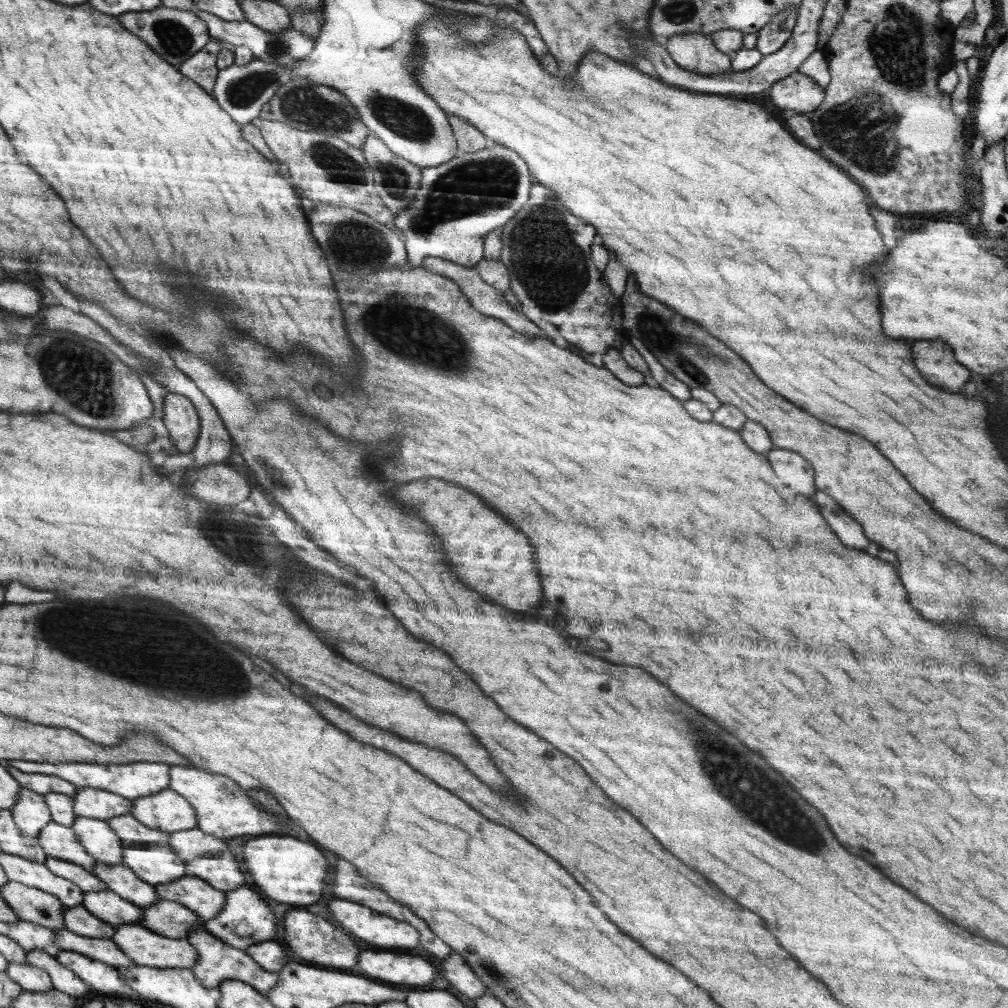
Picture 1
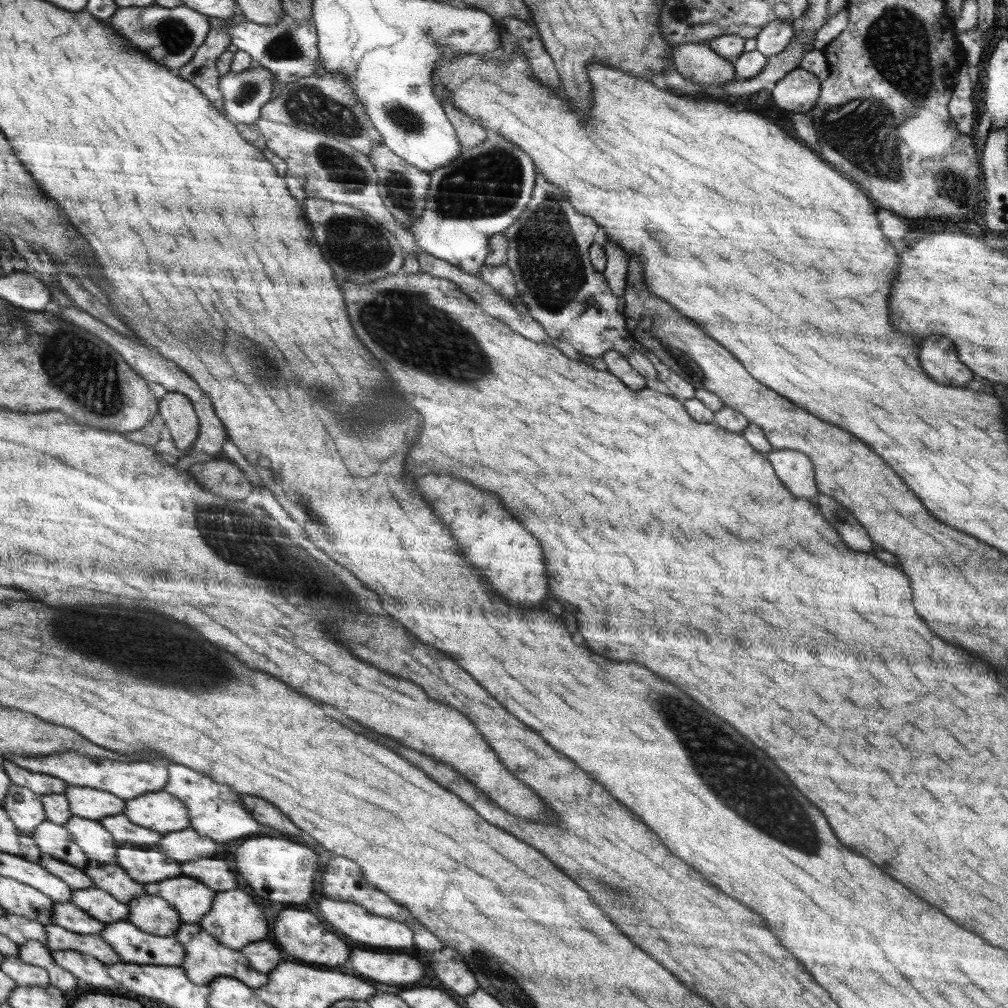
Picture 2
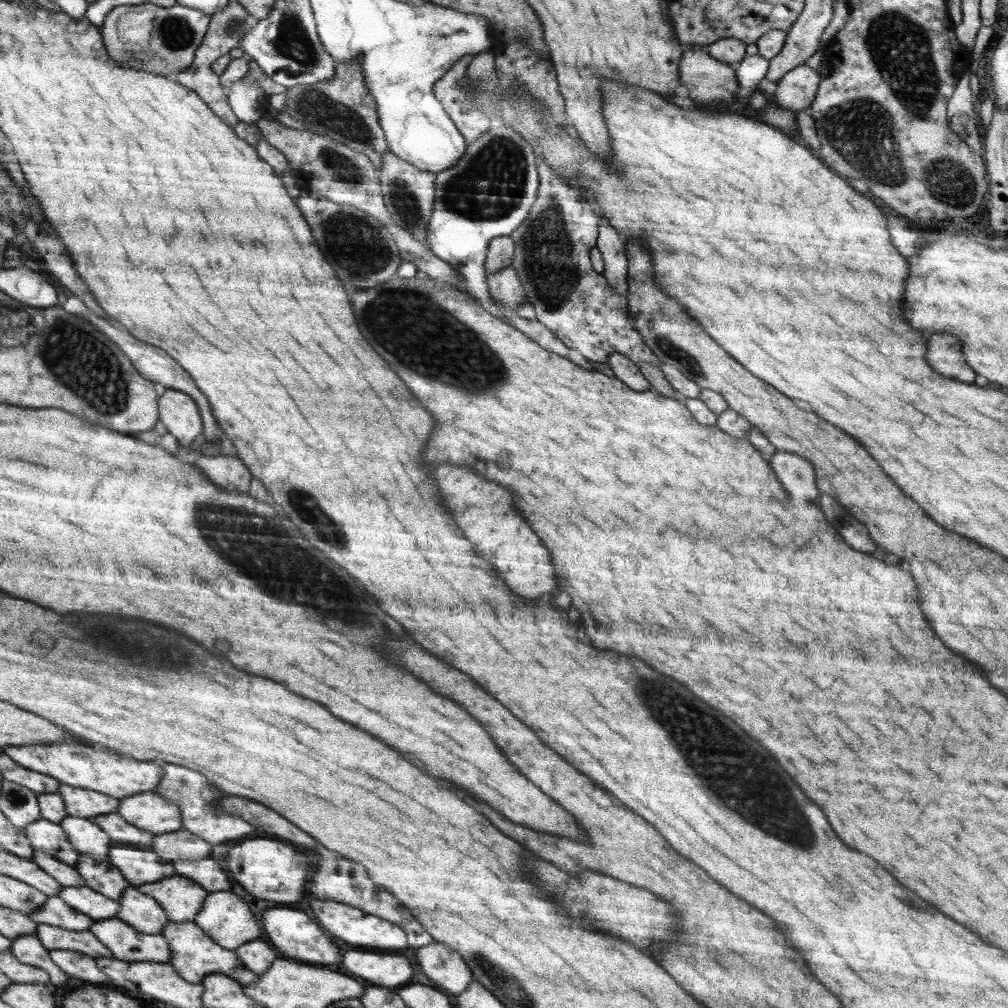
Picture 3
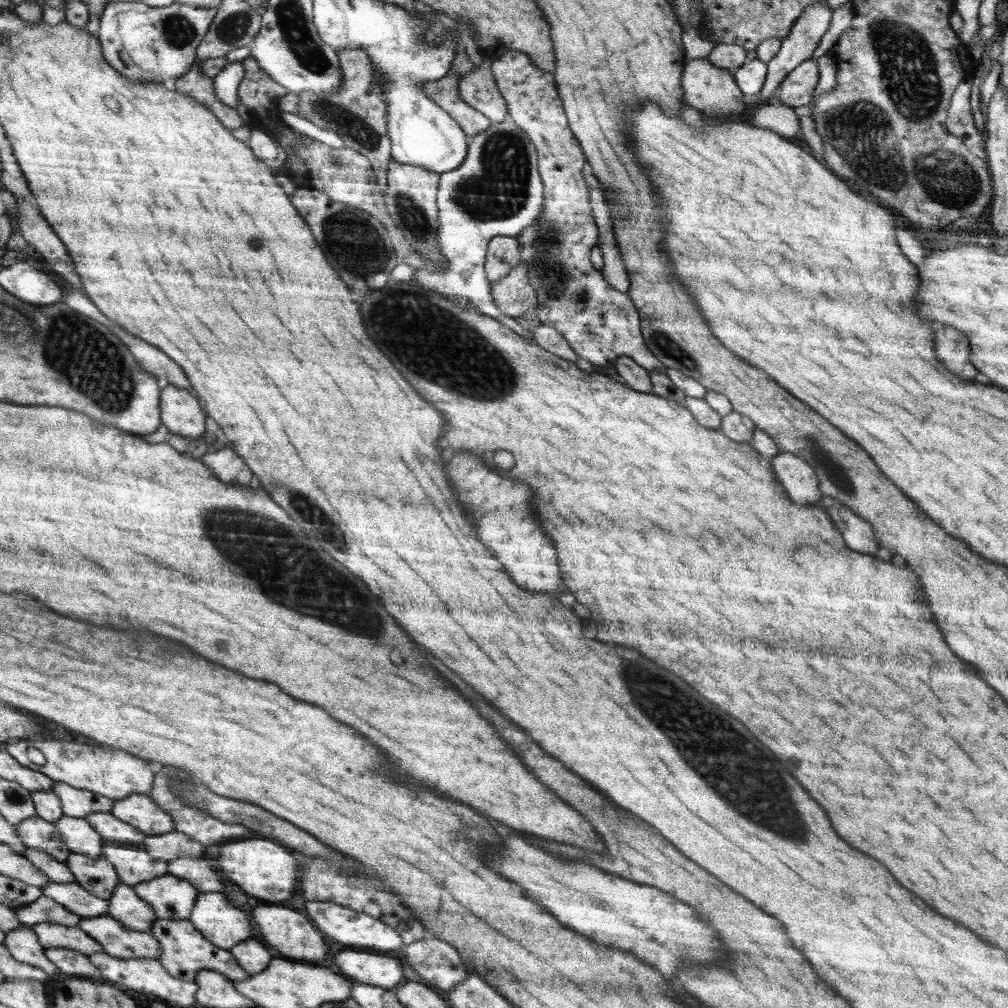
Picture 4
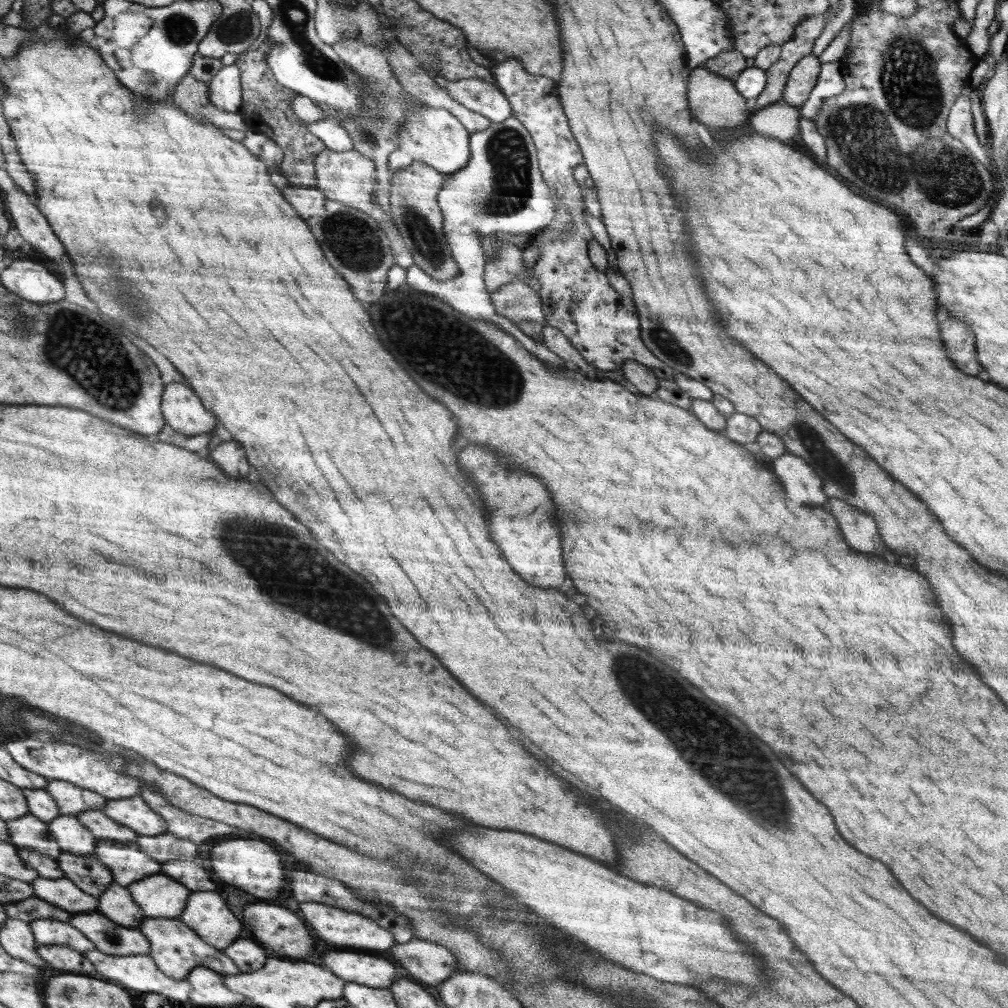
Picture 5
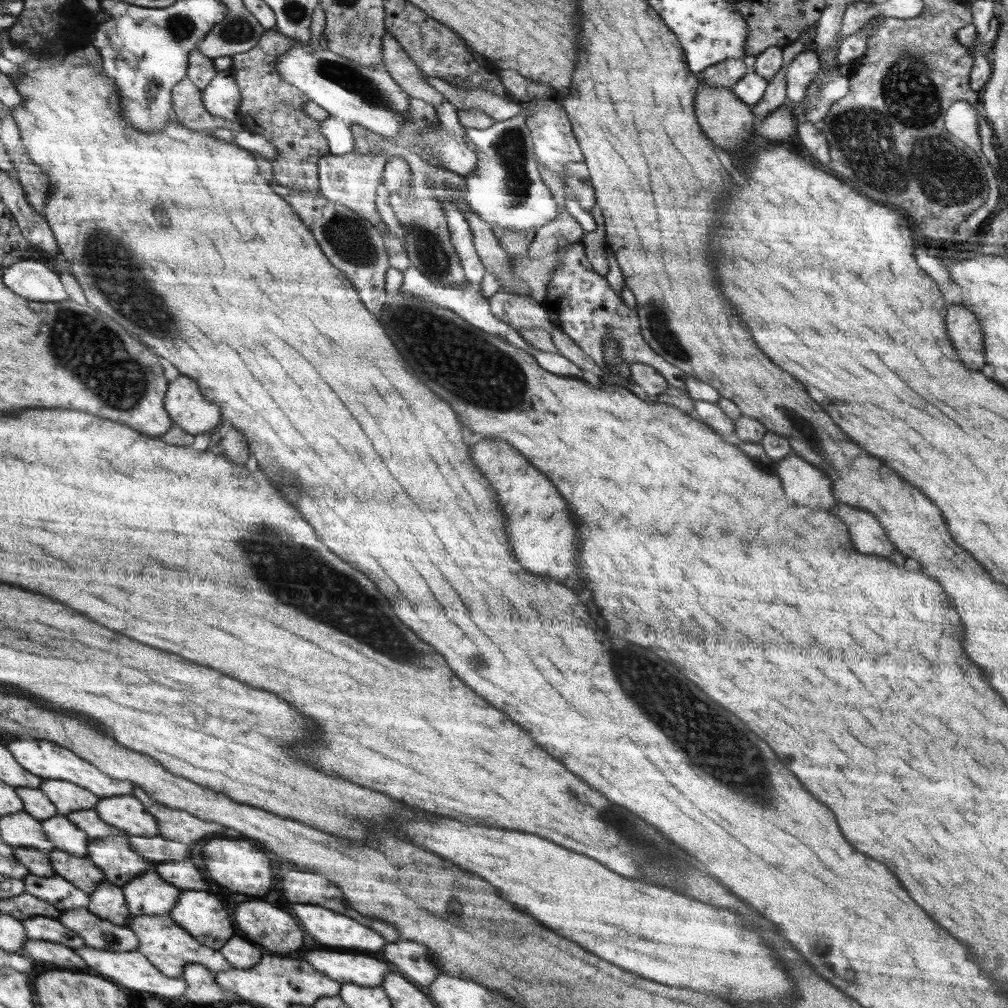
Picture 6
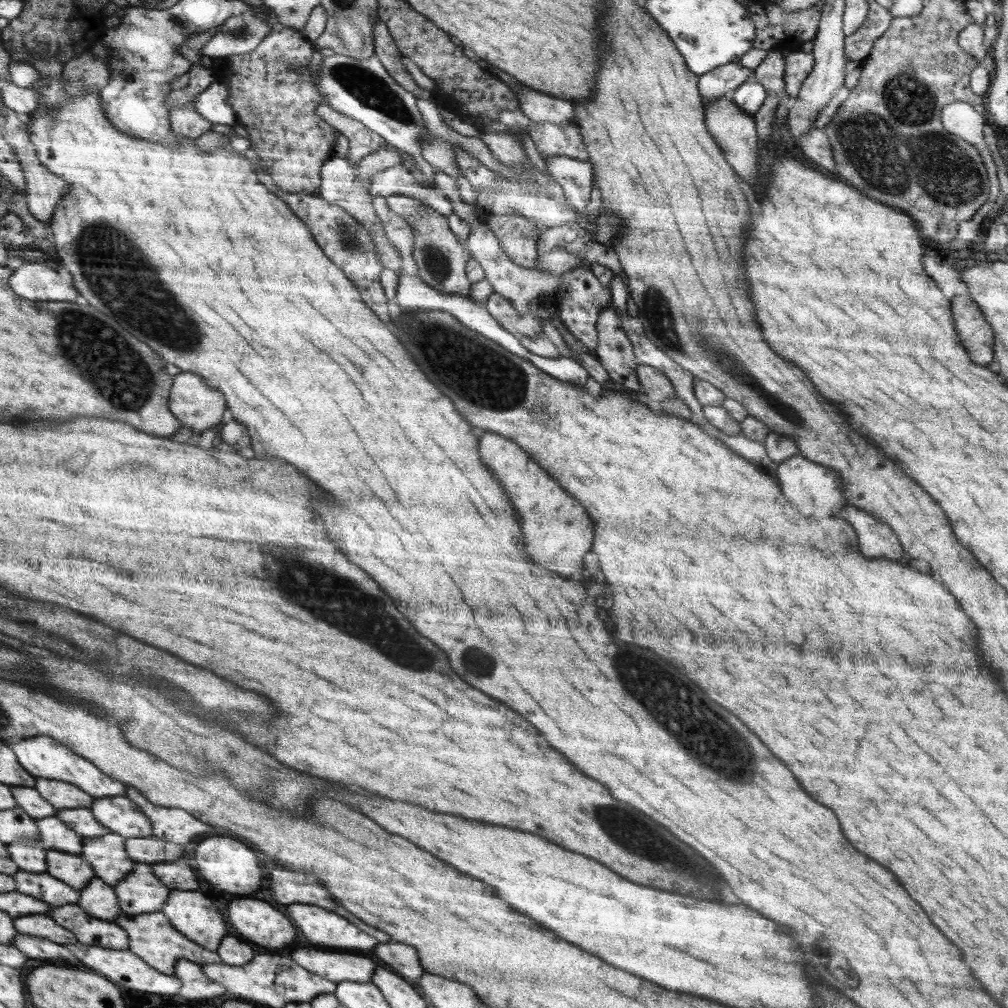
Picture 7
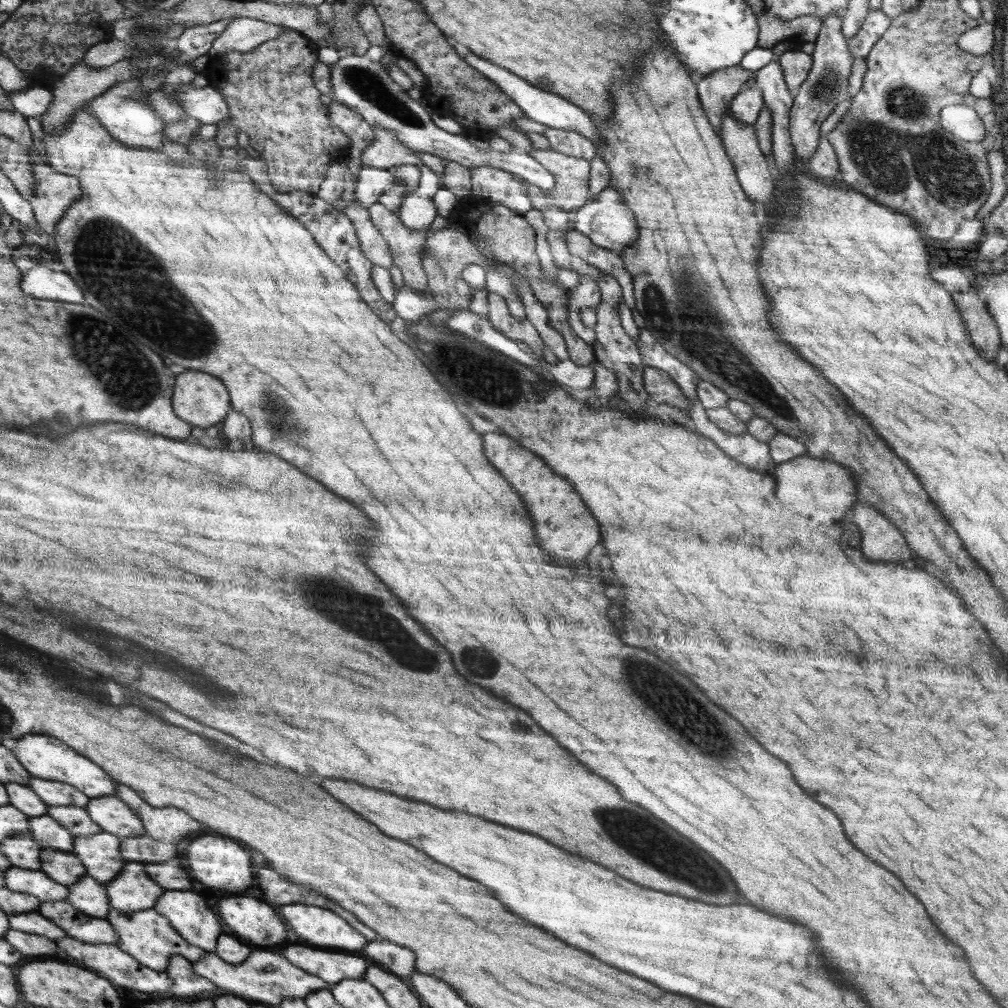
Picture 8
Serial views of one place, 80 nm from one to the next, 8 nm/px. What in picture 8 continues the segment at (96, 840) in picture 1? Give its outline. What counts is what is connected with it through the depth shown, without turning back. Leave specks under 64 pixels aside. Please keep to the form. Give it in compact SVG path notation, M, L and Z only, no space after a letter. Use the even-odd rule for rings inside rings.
M51 816L31 817L32 832L30 836L42 847L72 852L75 836L64 826L58 824Z

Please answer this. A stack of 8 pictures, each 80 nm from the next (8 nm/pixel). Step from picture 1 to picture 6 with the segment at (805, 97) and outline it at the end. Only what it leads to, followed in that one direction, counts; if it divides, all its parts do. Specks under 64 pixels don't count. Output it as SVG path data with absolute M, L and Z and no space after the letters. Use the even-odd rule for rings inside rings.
M812 50L794 57L785 72L789 105L800 102L805 97L807 86L812 84L820 67L821 60Z

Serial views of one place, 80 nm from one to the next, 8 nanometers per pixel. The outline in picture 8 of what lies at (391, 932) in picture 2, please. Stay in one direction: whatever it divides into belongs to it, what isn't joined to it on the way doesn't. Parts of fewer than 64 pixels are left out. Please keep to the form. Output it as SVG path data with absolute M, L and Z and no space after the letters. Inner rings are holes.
M288 904L288 908L280 908L280 914L287 920L296 938L306 942L310 940L318 946L332 946L334 950L358 950L368 942L363 933L356 932L338 914L324 908Z

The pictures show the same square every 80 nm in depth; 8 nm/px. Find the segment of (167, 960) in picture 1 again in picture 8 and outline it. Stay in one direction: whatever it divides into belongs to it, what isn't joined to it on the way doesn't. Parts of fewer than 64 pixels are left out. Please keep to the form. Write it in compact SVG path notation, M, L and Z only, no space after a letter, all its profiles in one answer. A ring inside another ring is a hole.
M65 900L41 901L40 908L36 911L65 930L68 937L92 944L117 946L119 943L119 933L110 921L88 915Z

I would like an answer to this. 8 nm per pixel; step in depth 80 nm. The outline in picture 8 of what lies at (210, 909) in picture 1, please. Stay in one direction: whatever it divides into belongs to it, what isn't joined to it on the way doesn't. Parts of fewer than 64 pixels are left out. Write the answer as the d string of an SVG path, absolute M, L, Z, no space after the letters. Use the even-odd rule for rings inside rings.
M127 861L106 887L112 909L124 913L154 909L165 890L147 875L145 864L134 861Z

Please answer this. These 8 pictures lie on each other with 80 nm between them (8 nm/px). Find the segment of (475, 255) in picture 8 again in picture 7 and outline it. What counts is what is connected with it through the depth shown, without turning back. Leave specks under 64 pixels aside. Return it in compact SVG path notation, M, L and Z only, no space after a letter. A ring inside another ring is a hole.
M415 197L388 198L390 208L407 220L415 234L415 247L413 252L418 275L428 286L442 291L464 296L470 296L471 282L467 280L464 267L466 262L473 258L465 242L460 242L459 236L451 231L448 217L440 212L436 212L430 204L423 204Z

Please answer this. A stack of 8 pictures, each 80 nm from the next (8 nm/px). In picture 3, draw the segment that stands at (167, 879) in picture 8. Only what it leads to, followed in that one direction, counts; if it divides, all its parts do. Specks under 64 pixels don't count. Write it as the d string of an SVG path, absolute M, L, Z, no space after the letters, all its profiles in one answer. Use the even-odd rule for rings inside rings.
M212 858L193 860L175 860L172 862L176 874L198 882L211 894L218 891L230 891L231 878L227 869Z

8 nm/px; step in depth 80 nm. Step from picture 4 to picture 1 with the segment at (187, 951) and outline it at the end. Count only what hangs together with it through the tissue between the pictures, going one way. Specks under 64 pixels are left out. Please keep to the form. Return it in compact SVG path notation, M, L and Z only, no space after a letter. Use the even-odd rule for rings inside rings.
M196 927L195 931L192 931L185 939L195 945L200 953L199 962L191 968L191 971L208 988L216 988L229 980L241 980L266 994L272 987L280 984L278 972L268 972L245 949L236 948L234 945L220 940L219 937L210 934L206 929Z

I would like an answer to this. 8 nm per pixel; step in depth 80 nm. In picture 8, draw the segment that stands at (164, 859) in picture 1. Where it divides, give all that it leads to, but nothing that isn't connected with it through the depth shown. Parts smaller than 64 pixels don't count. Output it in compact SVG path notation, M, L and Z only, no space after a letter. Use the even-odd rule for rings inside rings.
M110 832L92 836L76 835L72 852L87 867L87 875L106 884L126 866L122 857L122 842Z

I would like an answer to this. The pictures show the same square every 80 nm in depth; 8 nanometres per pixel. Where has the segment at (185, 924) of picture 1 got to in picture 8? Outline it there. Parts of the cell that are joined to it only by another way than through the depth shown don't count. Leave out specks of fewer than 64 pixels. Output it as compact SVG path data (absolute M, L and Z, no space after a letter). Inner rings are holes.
M86 874L69 888L71 895L66 901L76 906L76 909L103 919L110 914L111 898L108 897L106 884L100 883L95 877Z

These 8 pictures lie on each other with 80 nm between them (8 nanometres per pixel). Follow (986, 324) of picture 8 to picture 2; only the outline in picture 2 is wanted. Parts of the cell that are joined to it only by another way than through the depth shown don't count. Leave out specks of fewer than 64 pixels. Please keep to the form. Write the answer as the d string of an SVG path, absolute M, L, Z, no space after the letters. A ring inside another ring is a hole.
M928 336L920 346L920 364L936 382L962 386L974 378L972 370L968 370L960 360L958 352L952 346L952 340L944 336Z

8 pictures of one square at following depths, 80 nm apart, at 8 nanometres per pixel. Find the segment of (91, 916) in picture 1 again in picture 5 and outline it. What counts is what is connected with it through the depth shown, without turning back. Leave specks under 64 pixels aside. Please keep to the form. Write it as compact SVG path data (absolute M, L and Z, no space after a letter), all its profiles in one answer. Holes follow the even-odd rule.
M37 897L26 898L20 902L3 904L6 914L13 919L28 923L40 919L54 919L60 922L68 922L72 918L72 913L60 909L59 906L49 904L47 901Z

